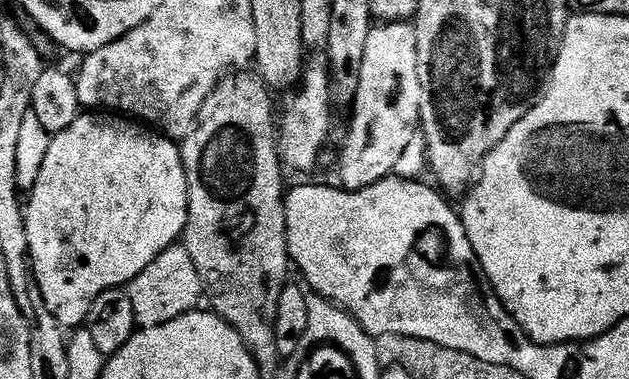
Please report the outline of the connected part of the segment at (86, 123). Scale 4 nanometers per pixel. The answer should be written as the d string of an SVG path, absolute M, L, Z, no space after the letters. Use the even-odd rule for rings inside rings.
M82 116L75 124L71 124L71 128L52 135L48 140L50 142L49 144L47 142L43 150L45 159L41 162L37 183L29 194L29 200L27 196L27 209L24 211L24 235L31 270L39 270L39 274L43 274L45 270L49 270L47 266L57 266L57 268L61 266L61 274L77 274L77 284L89 284L89 294L96 300L105 291L116 291L124 287L126 283L139 276L165 249L178 241L187 219L187 198L180 189L177 191L169 183L168 172L157 163L157 158L149 151L148 144L139 135L132 134L129 130L120 130L117 126L108 126L105 122L96 122L93 118Z

